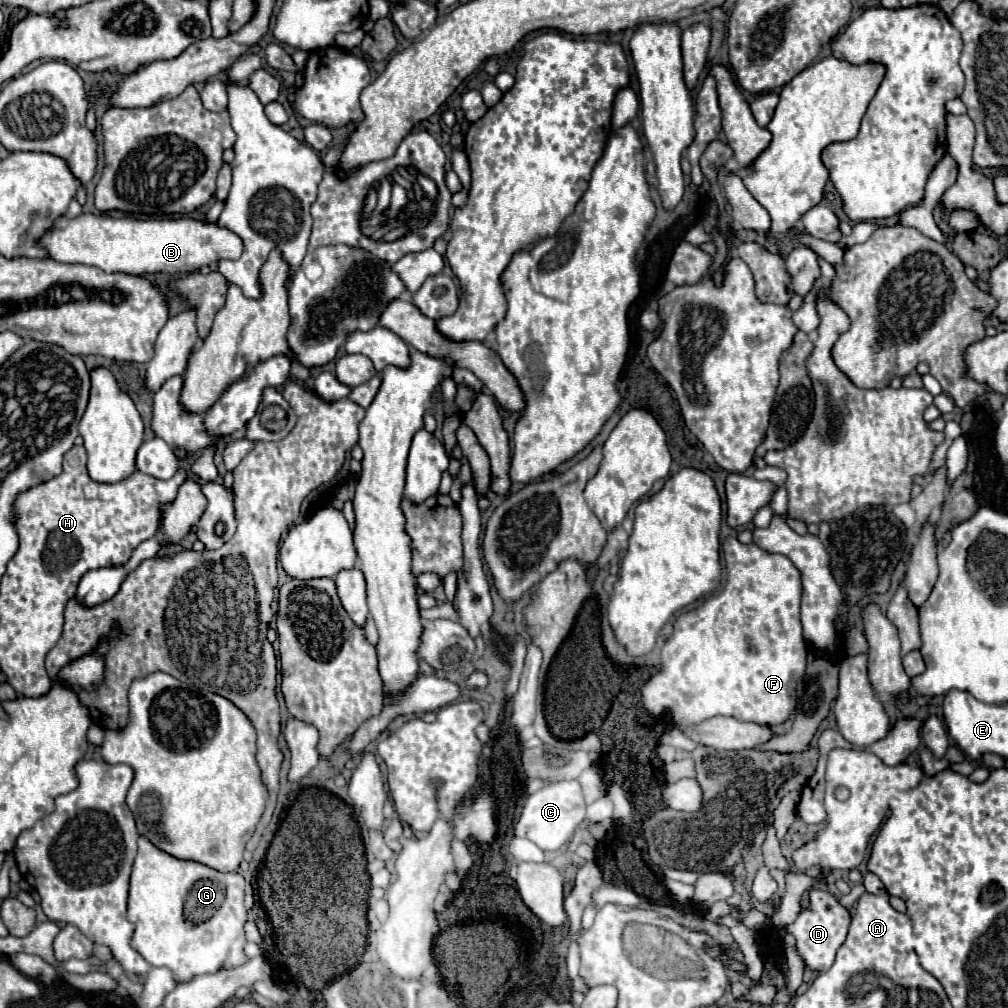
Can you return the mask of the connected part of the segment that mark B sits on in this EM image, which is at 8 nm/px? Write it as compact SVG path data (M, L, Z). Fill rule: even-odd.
M83 213L75 219L61 217L53 231L41 239L49 247L49 255L57 263L81 263L103 269L105 273L193 273L199 267L219 259L239 259L243 243L233 231L189 217L181 219L129 219L109 215Z

